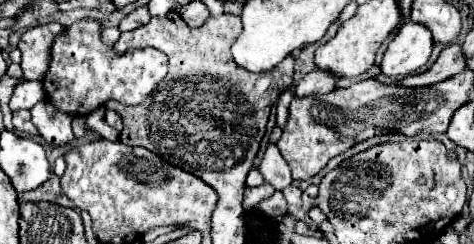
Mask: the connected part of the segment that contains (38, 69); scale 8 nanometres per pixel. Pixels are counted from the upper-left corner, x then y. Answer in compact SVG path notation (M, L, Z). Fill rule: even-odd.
M48 23L48 25L38 25L32 27L30 31L22 33L18 49L22 51L23 76L29 79L30 74L45 74L50 62L50 47L58 35L66 31L58 23Z

